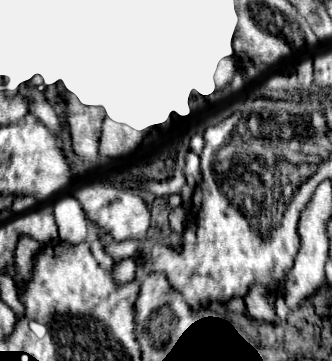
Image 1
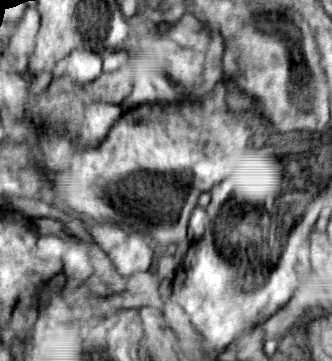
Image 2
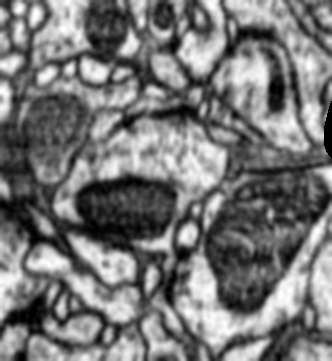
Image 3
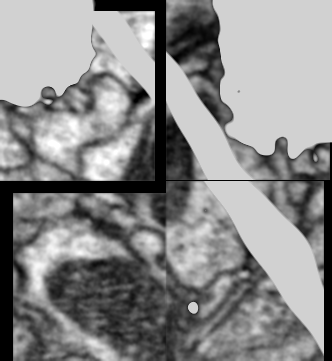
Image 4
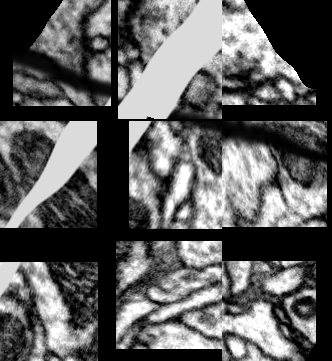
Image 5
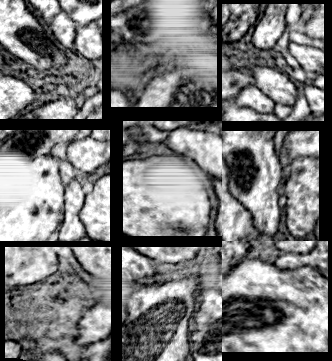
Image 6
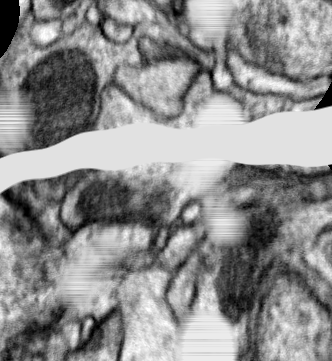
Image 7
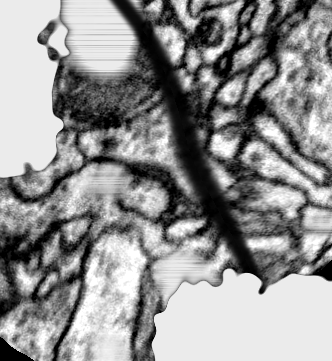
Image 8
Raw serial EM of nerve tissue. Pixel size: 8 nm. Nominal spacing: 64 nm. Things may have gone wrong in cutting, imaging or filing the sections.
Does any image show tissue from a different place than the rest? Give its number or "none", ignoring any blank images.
6

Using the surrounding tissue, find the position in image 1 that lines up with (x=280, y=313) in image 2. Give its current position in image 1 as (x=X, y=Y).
(x=286, y=280)

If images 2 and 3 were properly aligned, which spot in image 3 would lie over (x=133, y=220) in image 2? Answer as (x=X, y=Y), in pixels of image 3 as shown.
(x=109, y=234)

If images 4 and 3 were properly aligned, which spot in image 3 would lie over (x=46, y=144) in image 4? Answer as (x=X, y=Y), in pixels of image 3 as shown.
(x=115, y=311)

